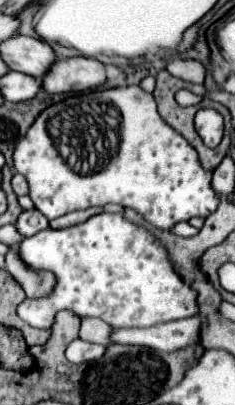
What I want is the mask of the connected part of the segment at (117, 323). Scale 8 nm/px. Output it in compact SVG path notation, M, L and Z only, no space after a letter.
M103 212L95 218L89 218L87 222L81 222L73 228L63 230L41 230L35 236L25 238L17 254L21 262L35 272L51 272L57 280L57 286L53 286L51 294L41 298L25 298L19 306L19 318L23 318L27 324L35 328L49 330L55 324L55 314L61 308L73 310L79 318L101 318L111 328L147 328L161 322L173 322L181 318L189 318L197 314L197 292L175 274L175 268L171 266L171 260L167 258L167 248L159 238L149 232L147 228L131 222L125 218L123 212Z

